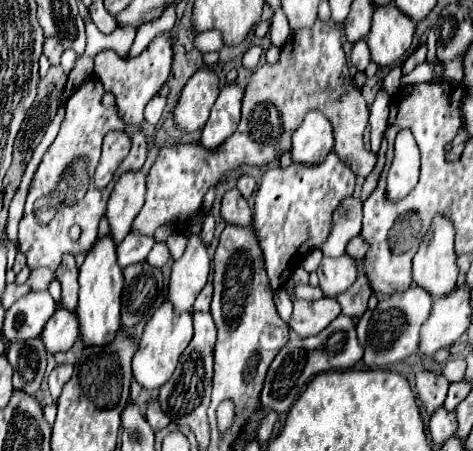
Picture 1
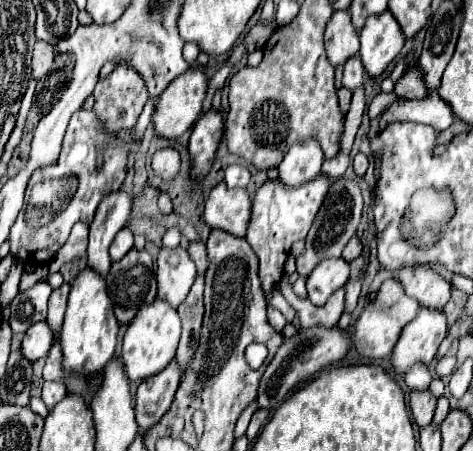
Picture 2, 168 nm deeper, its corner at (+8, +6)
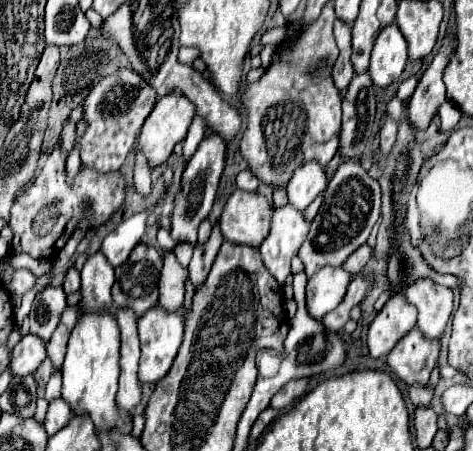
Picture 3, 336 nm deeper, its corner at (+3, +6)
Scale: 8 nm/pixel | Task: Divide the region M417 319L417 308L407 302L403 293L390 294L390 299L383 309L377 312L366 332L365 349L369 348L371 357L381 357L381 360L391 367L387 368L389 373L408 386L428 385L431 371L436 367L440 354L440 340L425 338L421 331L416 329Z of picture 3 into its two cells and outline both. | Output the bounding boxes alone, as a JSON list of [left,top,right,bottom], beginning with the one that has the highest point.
[[365,293,417,360],[384,328,439,386]]

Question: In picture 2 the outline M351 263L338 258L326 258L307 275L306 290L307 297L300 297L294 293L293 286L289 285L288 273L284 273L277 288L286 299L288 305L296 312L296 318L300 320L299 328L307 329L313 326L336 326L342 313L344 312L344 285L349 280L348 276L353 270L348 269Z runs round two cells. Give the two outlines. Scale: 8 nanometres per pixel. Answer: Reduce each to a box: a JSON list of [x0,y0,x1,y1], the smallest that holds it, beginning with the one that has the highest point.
[[306,258,353,306],[277,273,344,329]]

